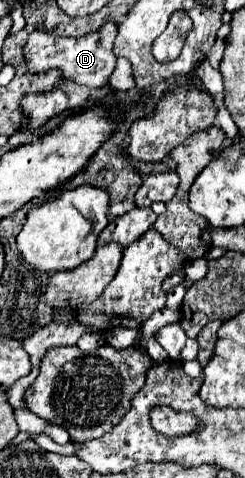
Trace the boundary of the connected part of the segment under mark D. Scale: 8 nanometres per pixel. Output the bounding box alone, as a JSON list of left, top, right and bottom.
[23,23,117,87]

